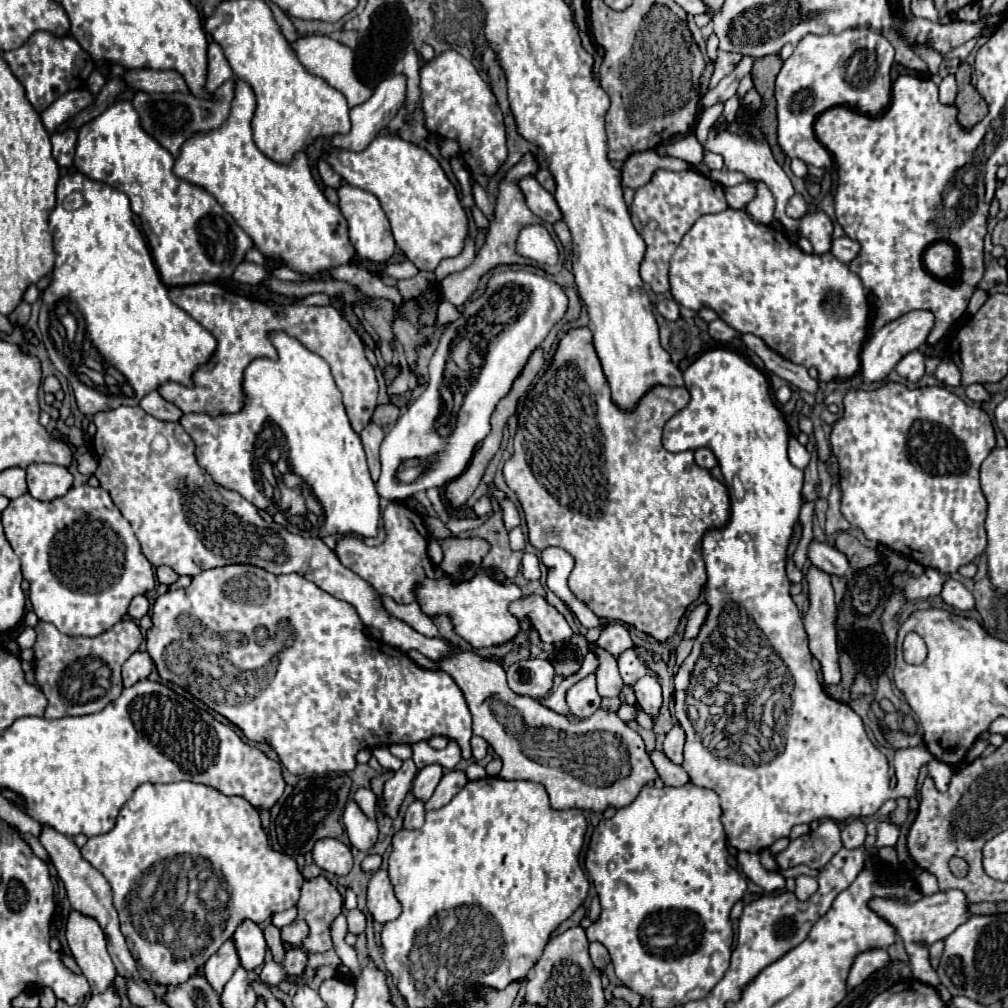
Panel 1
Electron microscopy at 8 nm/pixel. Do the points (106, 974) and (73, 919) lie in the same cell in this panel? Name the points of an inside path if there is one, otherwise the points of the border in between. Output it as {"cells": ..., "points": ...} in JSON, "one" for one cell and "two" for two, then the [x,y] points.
{"cells":"one","points":[[101,965],[90,942]]}

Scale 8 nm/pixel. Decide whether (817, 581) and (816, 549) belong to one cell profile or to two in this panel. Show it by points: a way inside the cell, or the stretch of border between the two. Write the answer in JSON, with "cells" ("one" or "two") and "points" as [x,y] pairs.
{"cells":"two","points":[[812,563],[817,565],[817,567],[820,567],[822,570],[829,572],[832,575]]}

